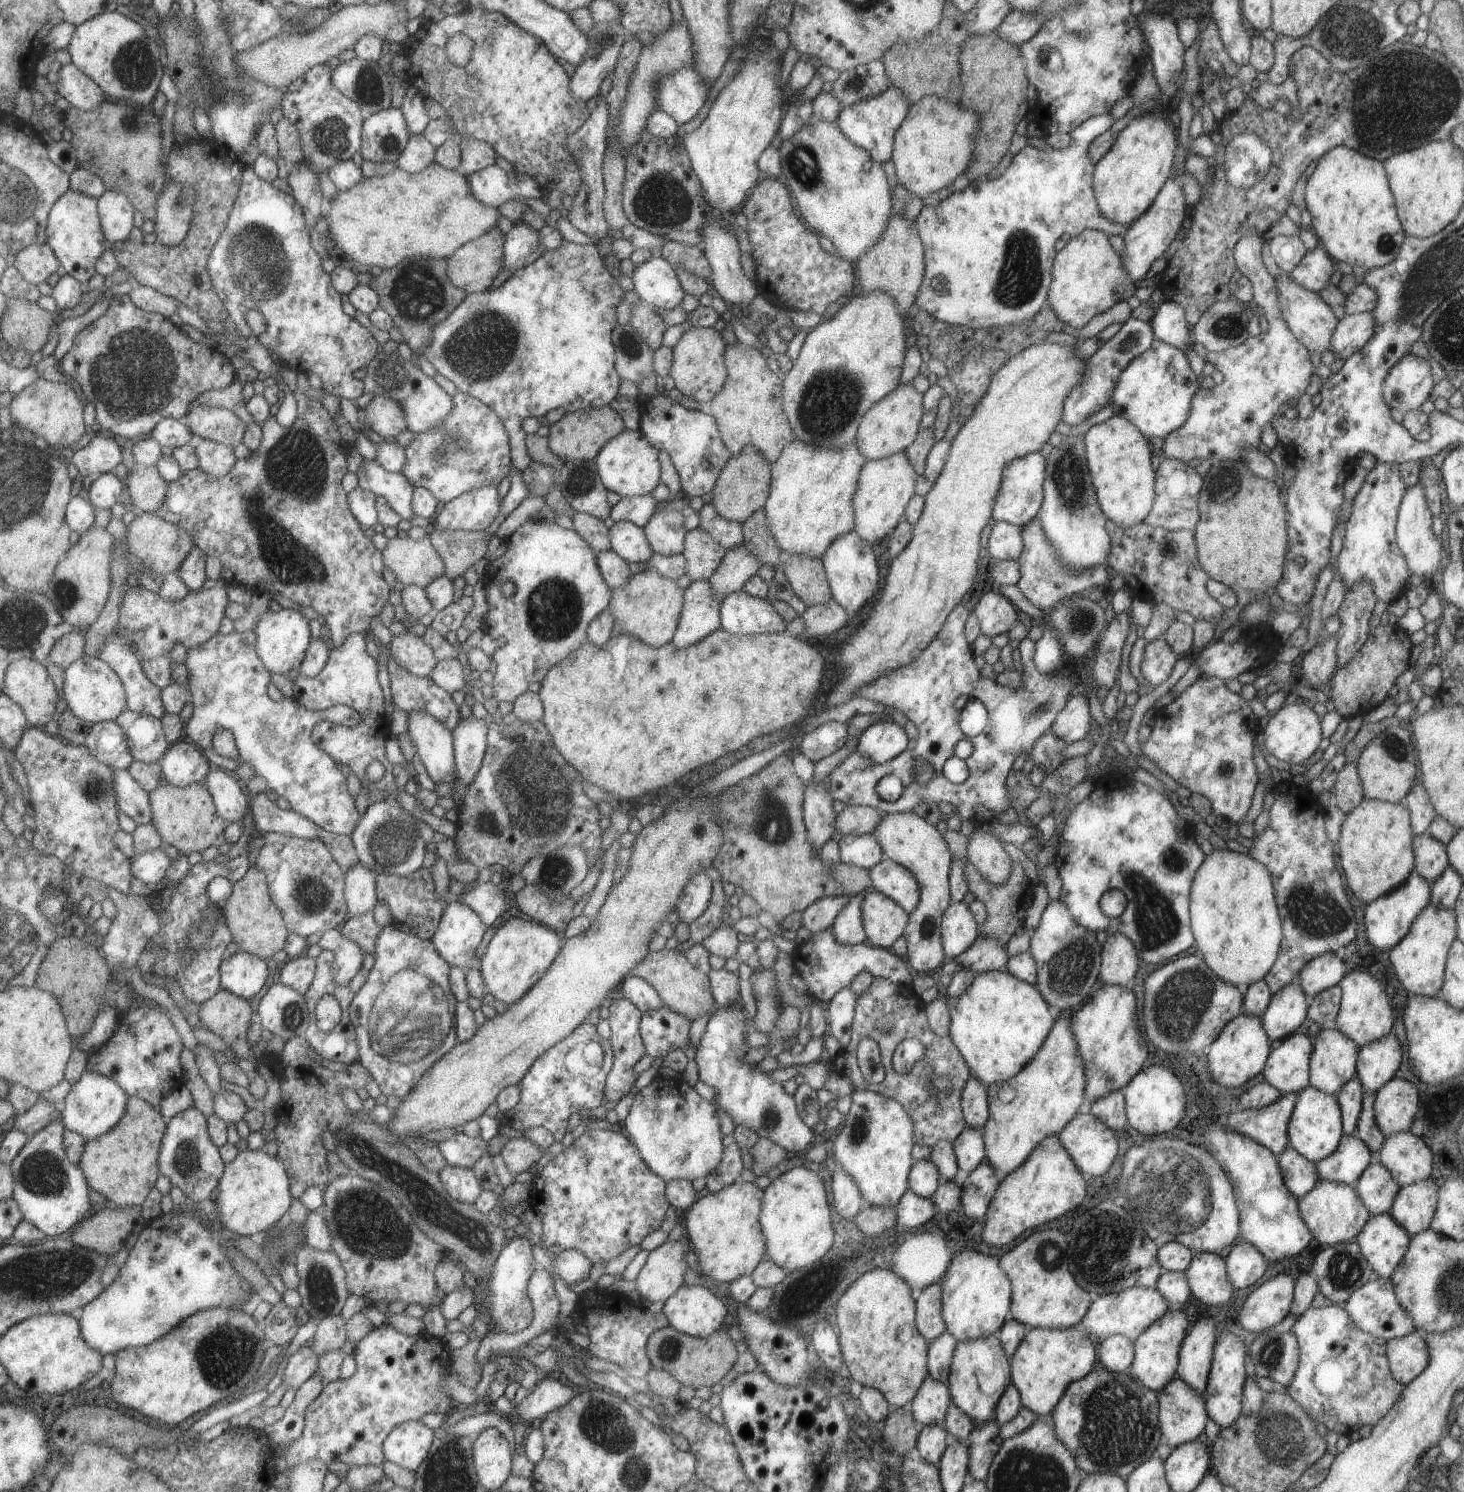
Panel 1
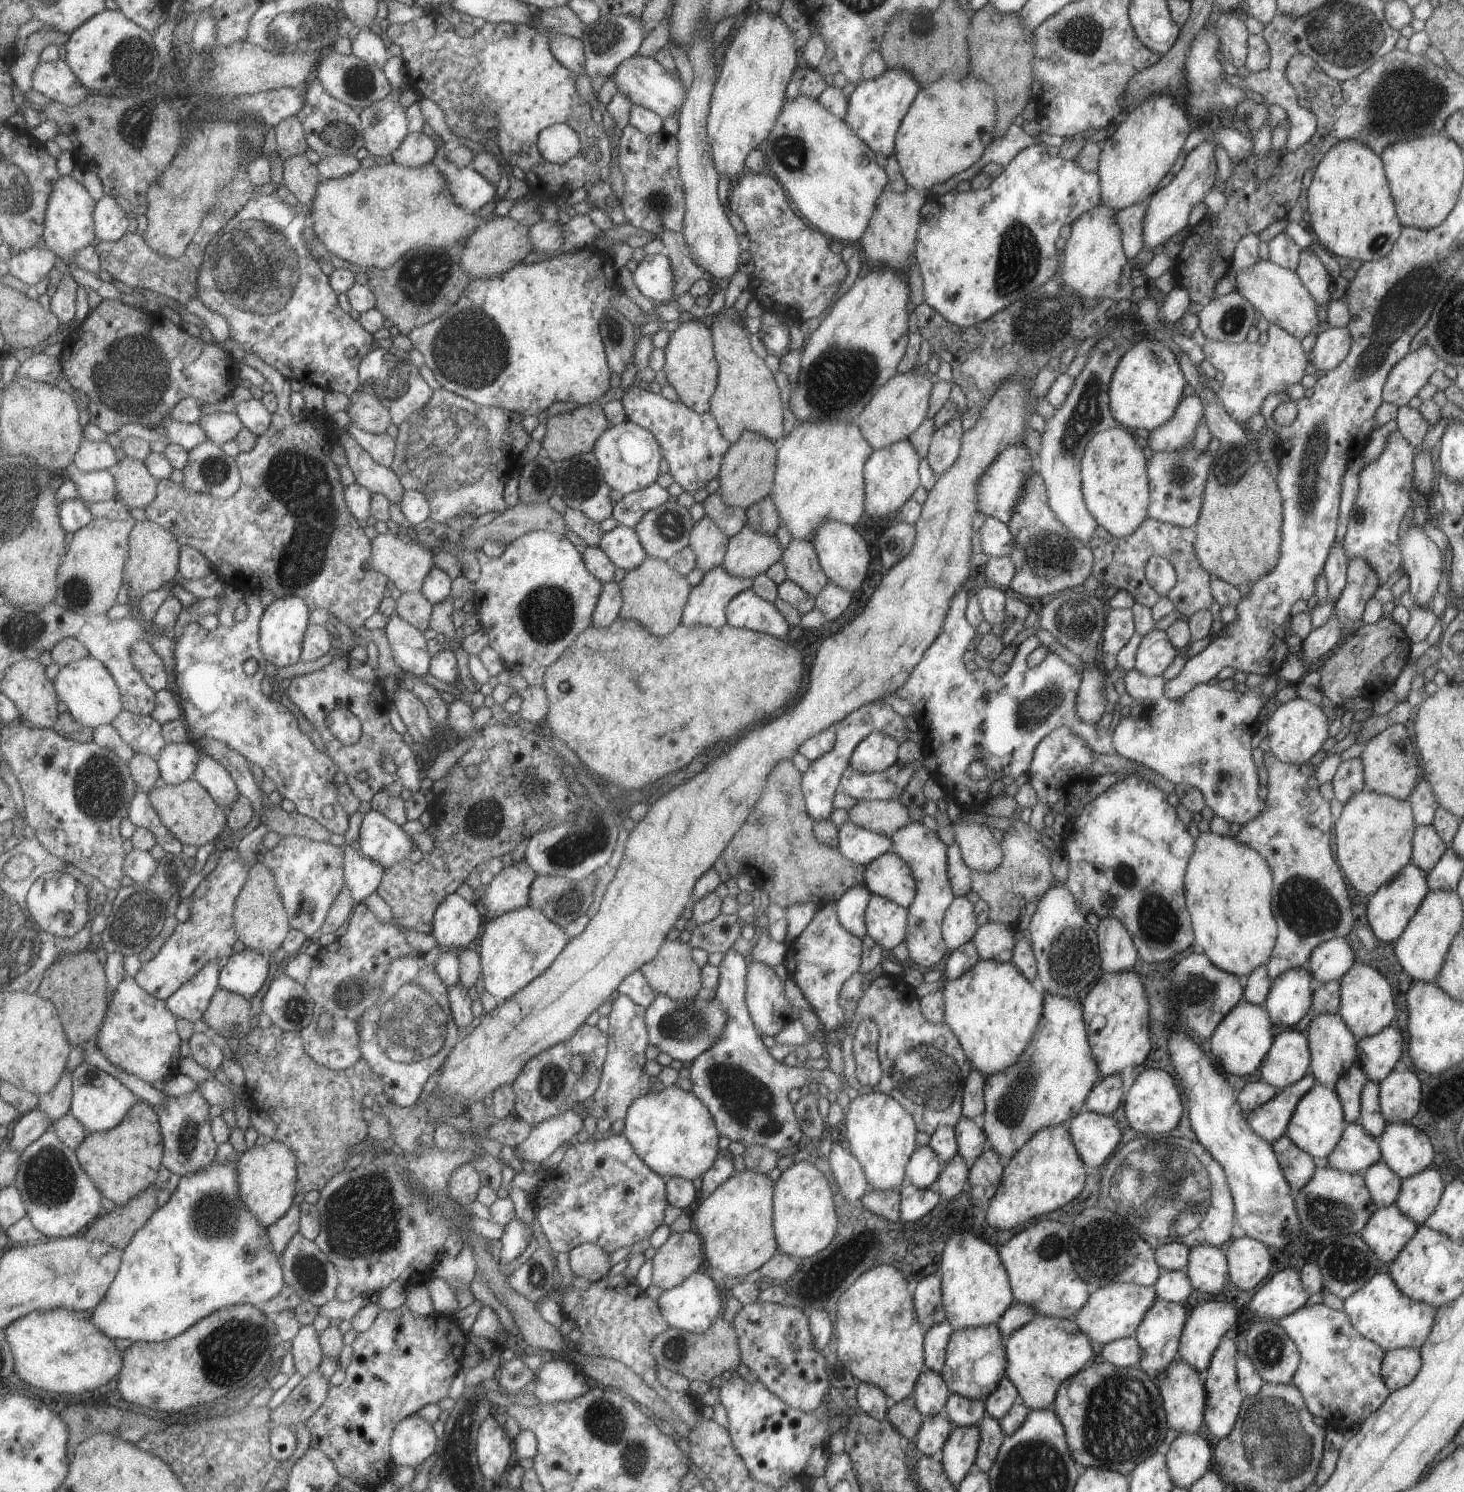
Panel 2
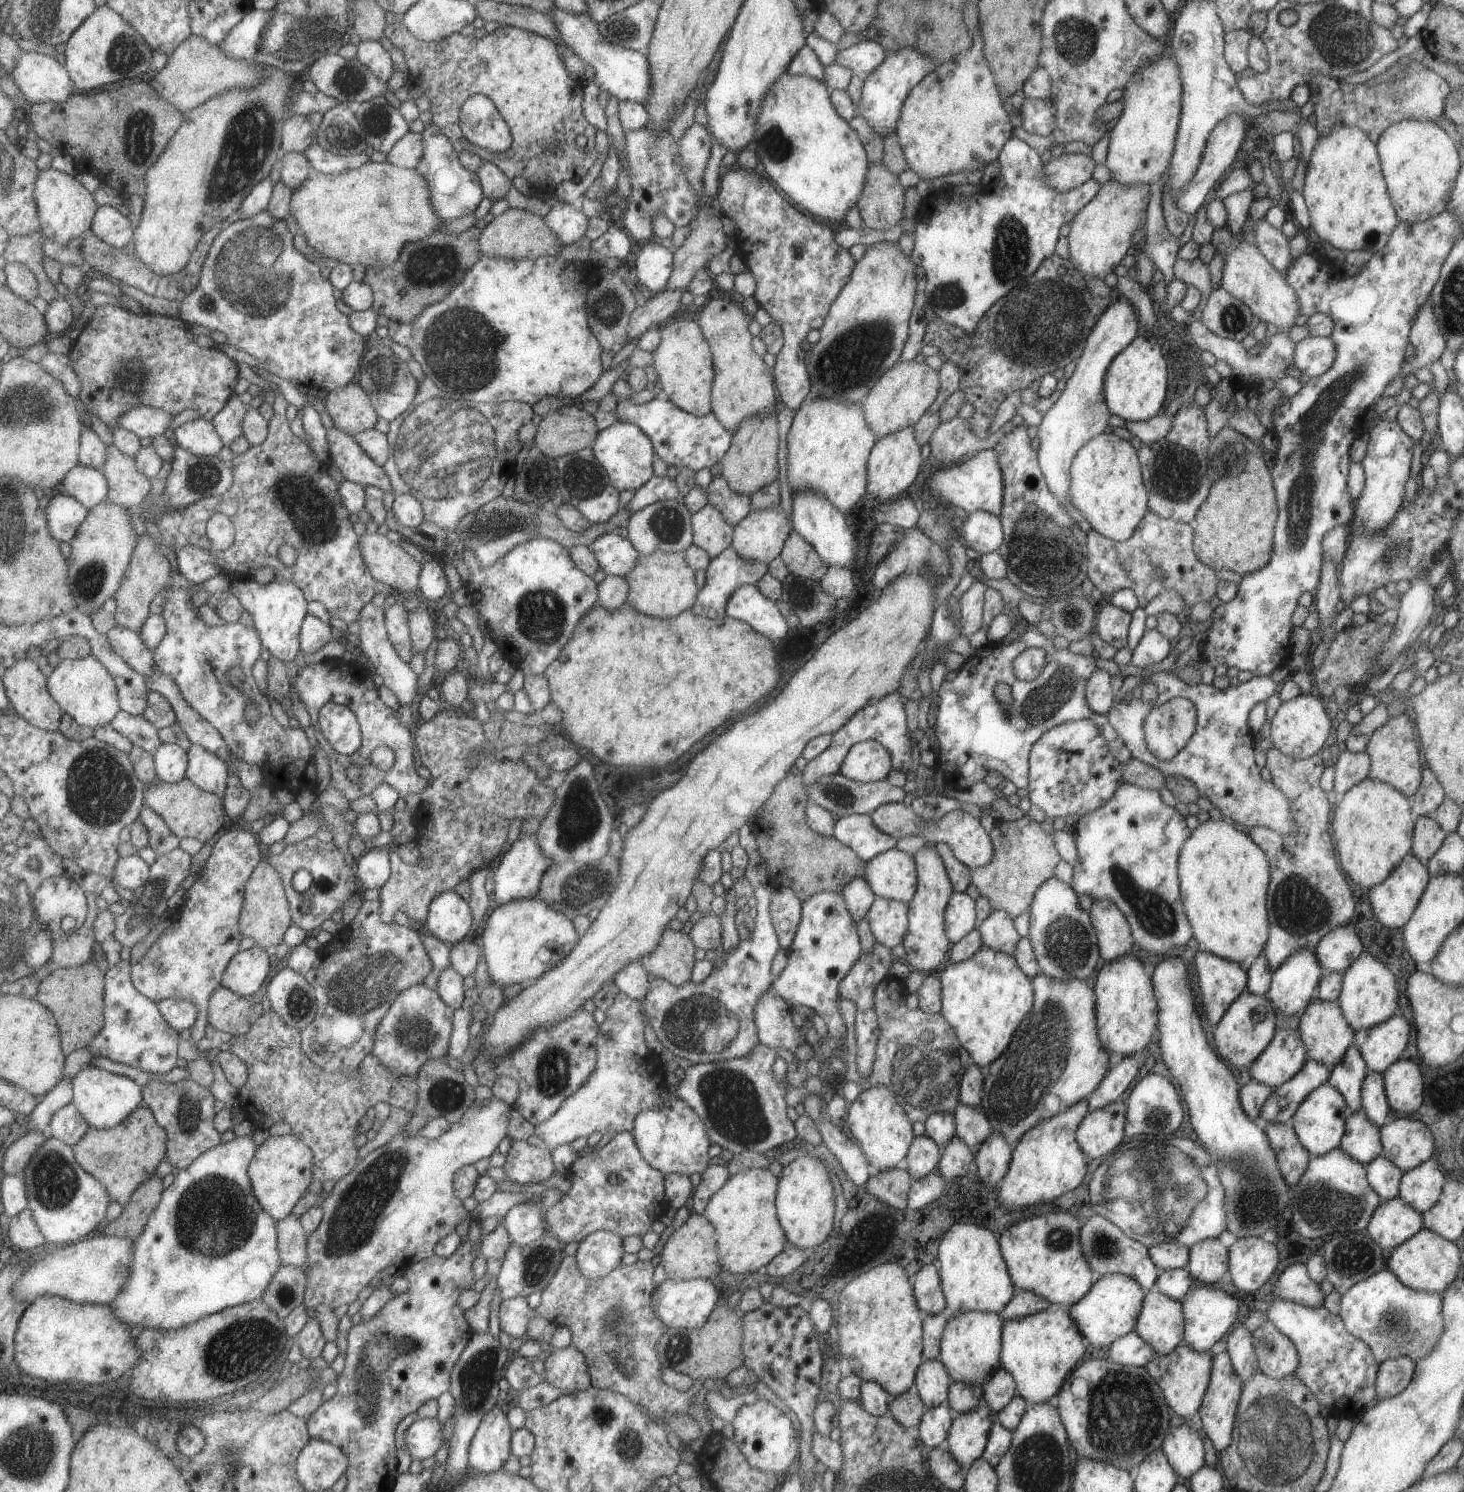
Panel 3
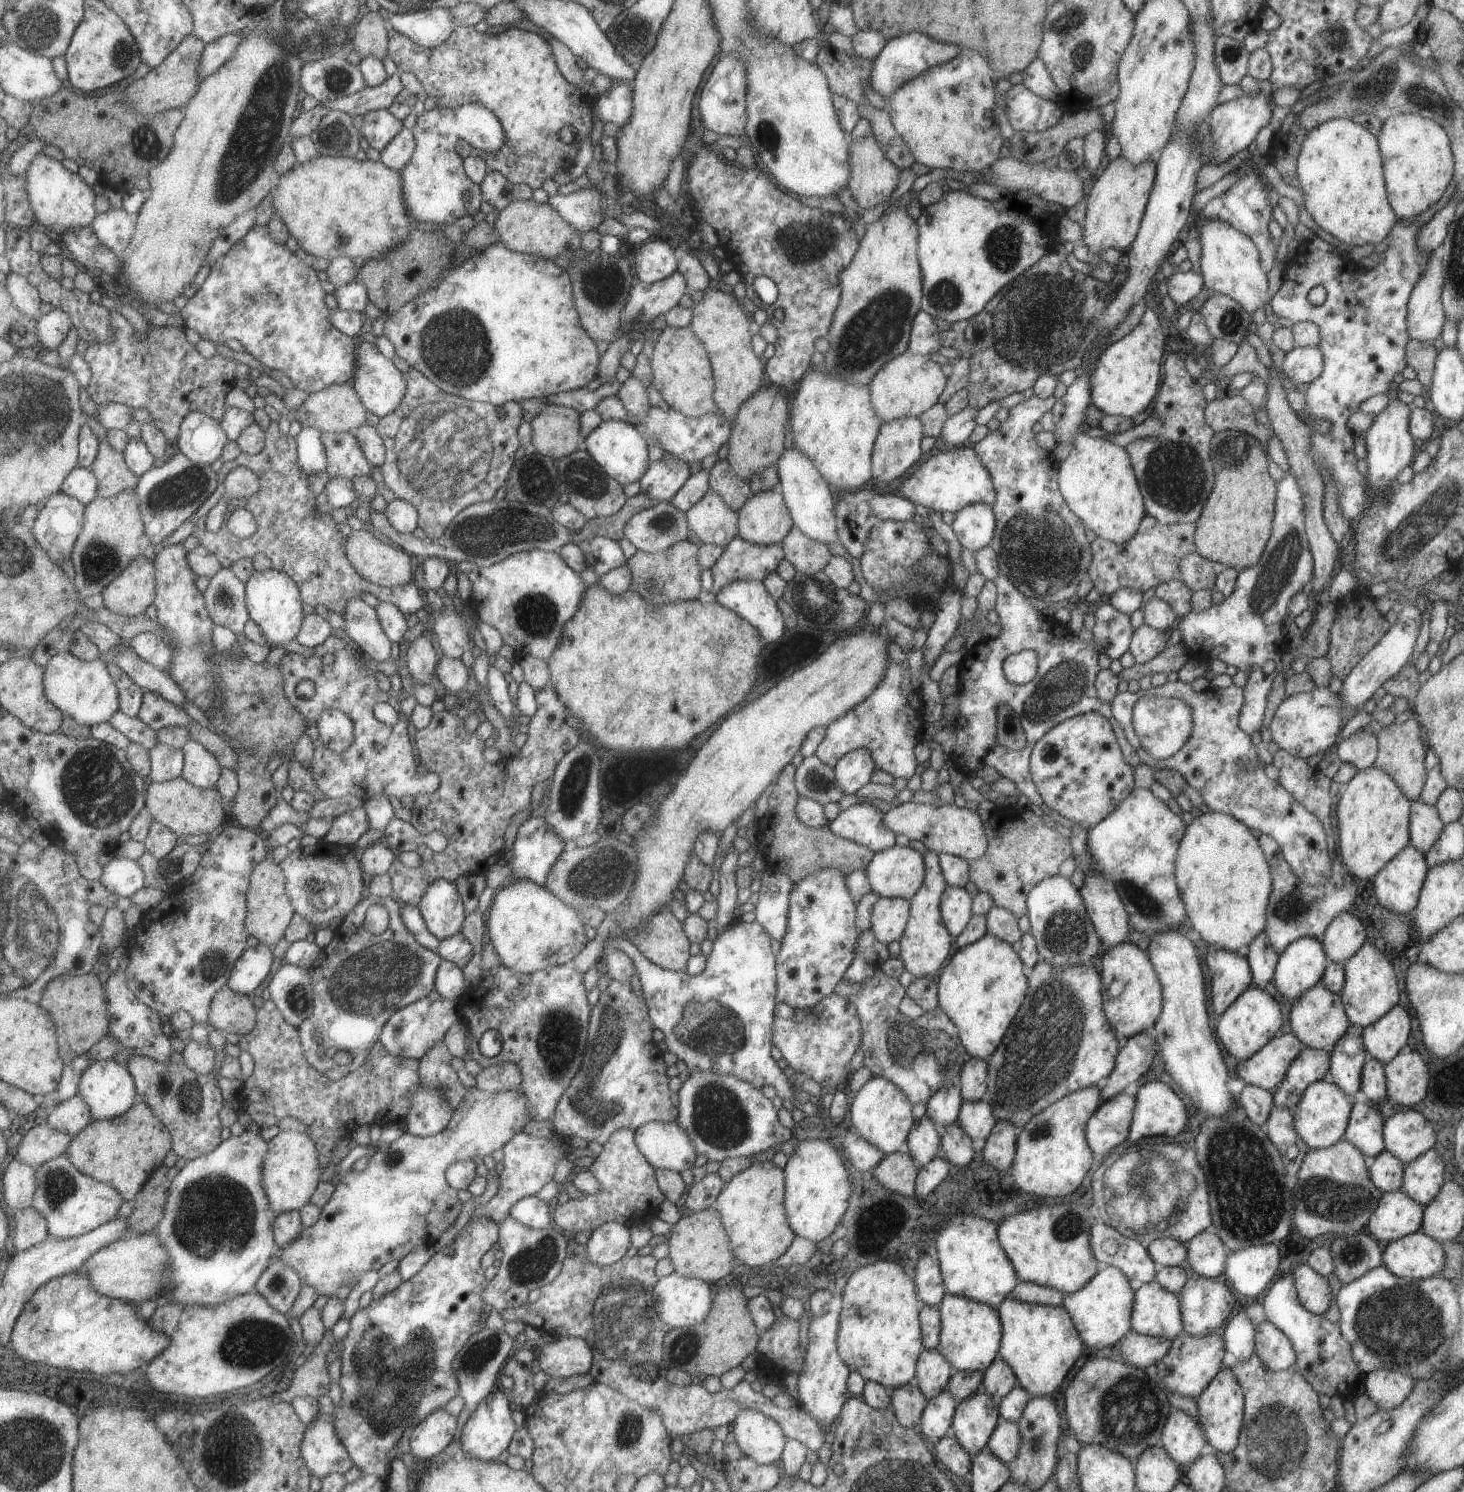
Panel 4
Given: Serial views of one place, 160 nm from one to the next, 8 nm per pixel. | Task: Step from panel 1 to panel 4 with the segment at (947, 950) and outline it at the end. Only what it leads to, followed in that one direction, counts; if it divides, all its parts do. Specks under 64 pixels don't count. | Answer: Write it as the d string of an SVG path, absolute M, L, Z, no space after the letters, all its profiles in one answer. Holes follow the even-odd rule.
M945 885L940 896L939 910L947 932L957 936L971 918L971 896L964 887Z

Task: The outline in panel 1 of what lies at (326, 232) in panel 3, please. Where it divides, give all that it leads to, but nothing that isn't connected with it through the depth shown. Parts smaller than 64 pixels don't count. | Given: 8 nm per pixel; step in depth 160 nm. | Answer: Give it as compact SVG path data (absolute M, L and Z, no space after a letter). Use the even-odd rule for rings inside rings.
M436 163L429 164L417 173L409 173L400 167L385 176L370 172L353 190L338 190L330 204L326 218L329 218L337 246L357 264L379 266L382 269L393 269L405 258L447 259L467 242L497 227L500 216L495 207L481 204L473 196L468 180L458 170L450 170Z

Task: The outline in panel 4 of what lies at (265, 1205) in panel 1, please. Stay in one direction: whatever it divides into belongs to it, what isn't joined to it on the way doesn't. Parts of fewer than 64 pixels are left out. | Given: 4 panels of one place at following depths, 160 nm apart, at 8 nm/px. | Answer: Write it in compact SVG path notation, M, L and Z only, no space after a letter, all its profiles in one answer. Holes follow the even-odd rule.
M280 1131L269 1141L269 1152L264 1166L266 1193L276 1214L300 1211L316 1193L323 1176L320 1150L317 1143L305 1131Z

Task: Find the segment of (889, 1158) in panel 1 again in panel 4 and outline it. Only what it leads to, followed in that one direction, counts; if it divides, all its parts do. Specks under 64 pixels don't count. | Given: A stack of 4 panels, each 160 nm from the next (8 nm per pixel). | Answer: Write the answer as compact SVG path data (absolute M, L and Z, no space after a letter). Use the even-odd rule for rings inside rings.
M871 1077L856 1093L850 1095L849 1120L851 1128L870 1145L876 1146L885 1155L904 1149L906 1136L914 1123L912 1104L902 1090L883 1077Z

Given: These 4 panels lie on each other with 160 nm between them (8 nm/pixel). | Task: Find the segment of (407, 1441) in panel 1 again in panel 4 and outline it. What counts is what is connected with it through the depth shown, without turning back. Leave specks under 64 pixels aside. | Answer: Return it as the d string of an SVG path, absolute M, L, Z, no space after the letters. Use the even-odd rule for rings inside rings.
M443 1408L434 1410L423 1421L418 1422L409 1434L410 1453L423 1460L431 1459L453 1440L457 1420Z

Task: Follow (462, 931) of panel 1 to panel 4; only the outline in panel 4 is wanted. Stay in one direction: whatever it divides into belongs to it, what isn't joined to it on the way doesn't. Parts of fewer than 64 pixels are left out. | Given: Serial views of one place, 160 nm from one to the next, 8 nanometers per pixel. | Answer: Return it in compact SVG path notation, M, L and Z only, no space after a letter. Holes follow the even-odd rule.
M437 879L417 904L427 930L438 940L459 933L466 916L454 881Z

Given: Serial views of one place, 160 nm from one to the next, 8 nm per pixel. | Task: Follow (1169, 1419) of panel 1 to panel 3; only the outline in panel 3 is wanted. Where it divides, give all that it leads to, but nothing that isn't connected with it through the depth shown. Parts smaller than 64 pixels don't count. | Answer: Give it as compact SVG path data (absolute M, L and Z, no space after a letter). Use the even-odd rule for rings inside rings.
M1183 1342L1167 1354L1153 1355L1153 1358L1144 1367L1149 1376L1160 1386L1166 1405L1171 1413L1181 1416L1188 1423L1195 1420L1197 1418L1197 1409L1202 1404L1202 1396L1210 1379L1211 1353L1208 1350L1197 1352Z

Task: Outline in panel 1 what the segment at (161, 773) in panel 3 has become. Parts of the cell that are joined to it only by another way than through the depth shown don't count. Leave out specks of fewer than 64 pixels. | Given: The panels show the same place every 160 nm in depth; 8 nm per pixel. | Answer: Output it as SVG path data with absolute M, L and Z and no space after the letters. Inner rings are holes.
M183 740L172 744L160 764L164 782L181 788L205 783L214 768L200 747Z

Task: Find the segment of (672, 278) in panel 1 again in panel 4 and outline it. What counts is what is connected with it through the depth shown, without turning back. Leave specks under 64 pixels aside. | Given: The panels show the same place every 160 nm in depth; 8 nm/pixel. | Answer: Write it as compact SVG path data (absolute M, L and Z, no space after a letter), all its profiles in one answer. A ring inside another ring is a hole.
M654 238L637 247L633 268L639 281L649 284L671 276L677 270L673 245L665 239Z

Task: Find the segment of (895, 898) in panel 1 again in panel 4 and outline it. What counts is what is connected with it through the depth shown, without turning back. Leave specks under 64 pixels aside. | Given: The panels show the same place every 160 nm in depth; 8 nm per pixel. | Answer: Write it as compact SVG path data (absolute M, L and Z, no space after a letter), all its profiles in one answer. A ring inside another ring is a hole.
M900 845L874 852L864 870L871 892L879 897L908 901L919 890L925 876L923 855Z

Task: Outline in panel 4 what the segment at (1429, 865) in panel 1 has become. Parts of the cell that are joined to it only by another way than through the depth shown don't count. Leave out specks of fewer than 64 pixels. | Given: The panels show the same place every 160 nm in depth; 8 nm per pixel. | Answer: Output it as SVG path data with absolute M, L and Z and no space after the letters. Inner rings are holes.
M1418 798L1411 801L1408 821L1410 845L1424 854L1431 848L1432 842L1437 840L1444 824L1434 805L1424 803Z

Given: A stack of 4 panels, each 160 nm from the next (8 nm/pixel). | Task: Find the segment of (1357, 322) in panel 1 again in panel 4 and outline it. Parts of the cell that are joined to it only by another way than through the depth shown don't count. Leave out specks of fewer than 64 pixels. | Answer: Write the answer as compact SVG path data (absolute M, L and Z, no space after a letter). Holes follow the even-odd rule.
M1295 347L1285 353L1281 370L1287 380L1295 384L1309 384L1321 374L1321 353L1317 347Z

